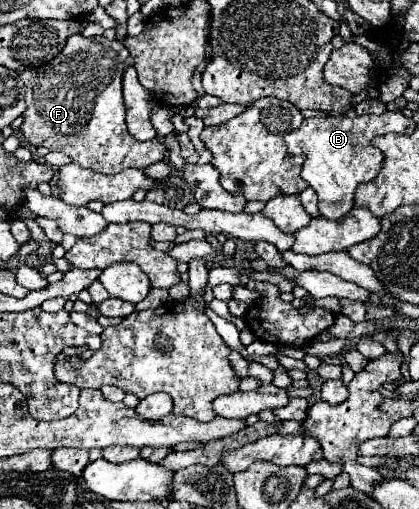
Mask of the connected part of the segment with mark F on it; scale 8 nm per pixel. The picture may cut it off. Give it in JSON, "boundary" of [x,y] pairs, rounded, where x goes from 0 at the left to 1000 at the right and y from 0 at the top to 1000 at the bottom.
{"boundary":[[[174,69],[160,77],[141,112],[112,128],[55,139],[50,155],[64,175],[64,218],[55,222],[60,238],[45,253],[55,273],[79,289],[146,297],[169,308],[174,320],[246,344],[270,344],[308,328],[346,332],[351,324],[389,314],[399,289],[379,273],[341,281],[303,261],[289,183],[303,112],[308,100],[279,77],[203,77],[198,69]]]}

